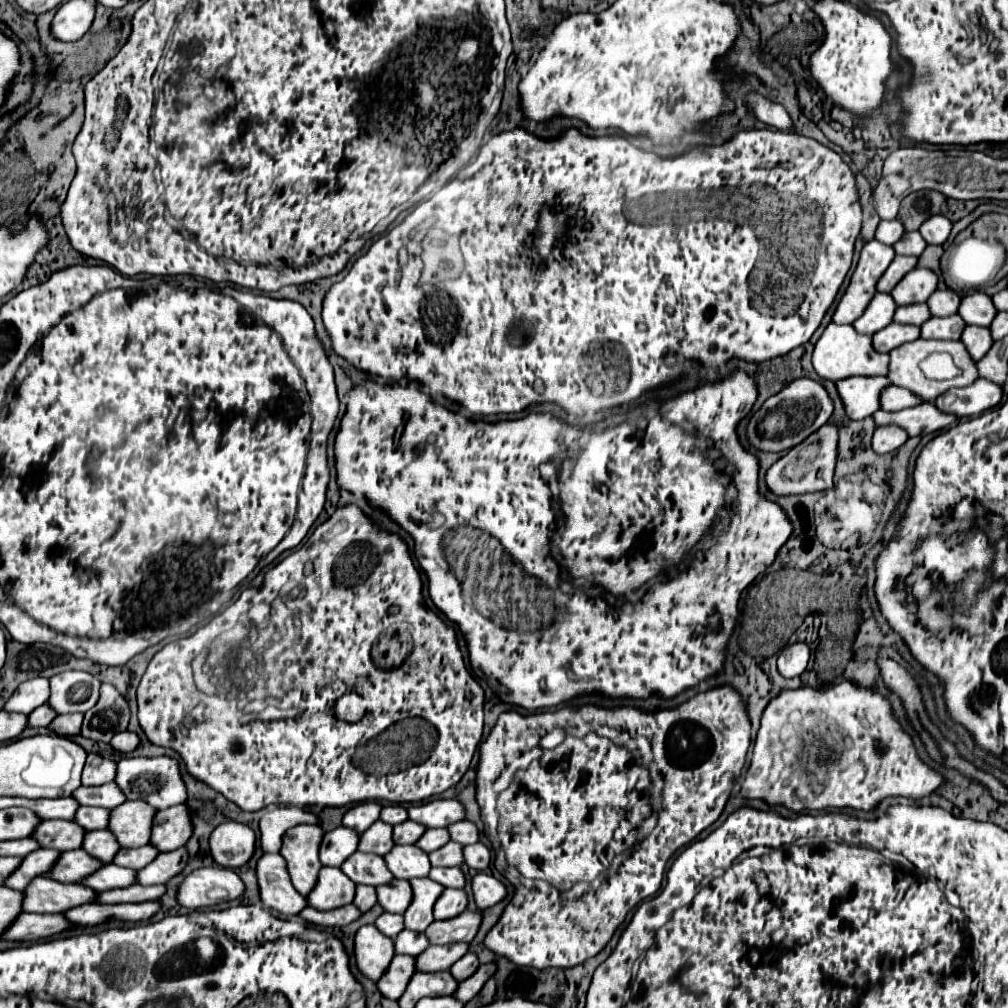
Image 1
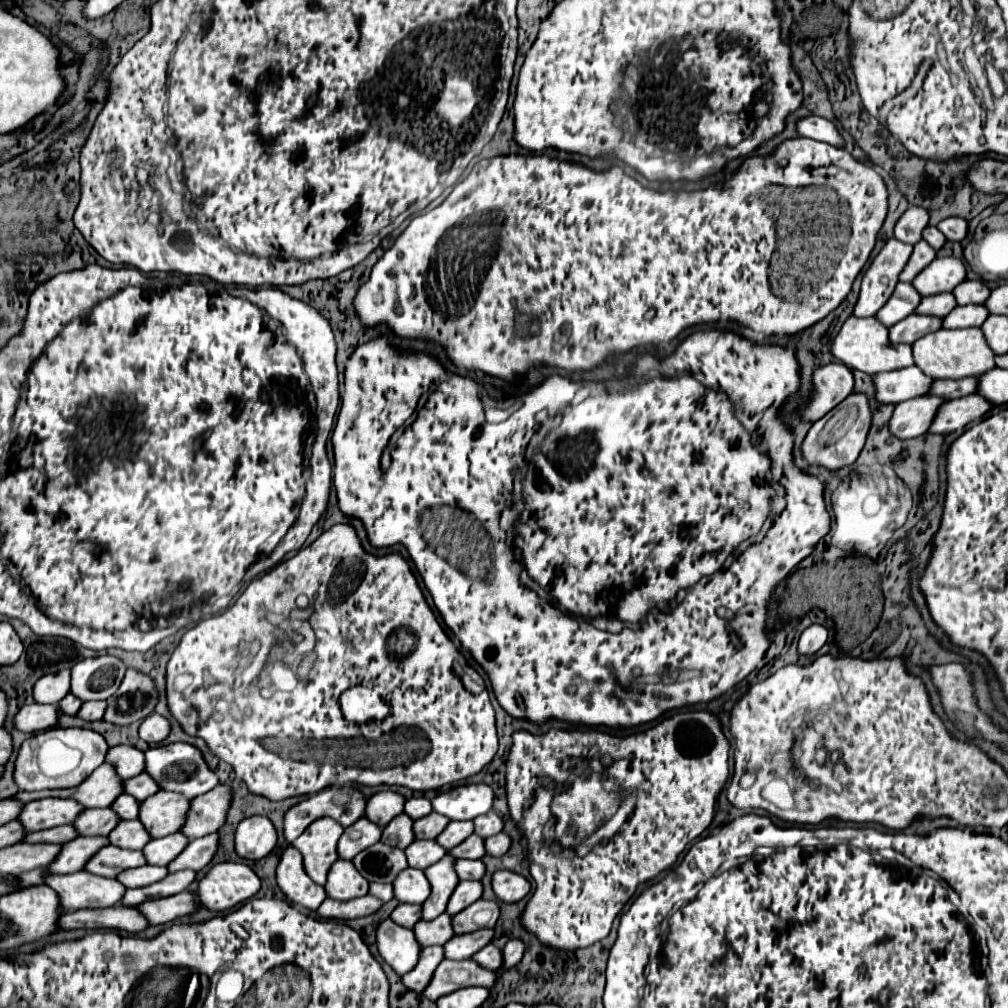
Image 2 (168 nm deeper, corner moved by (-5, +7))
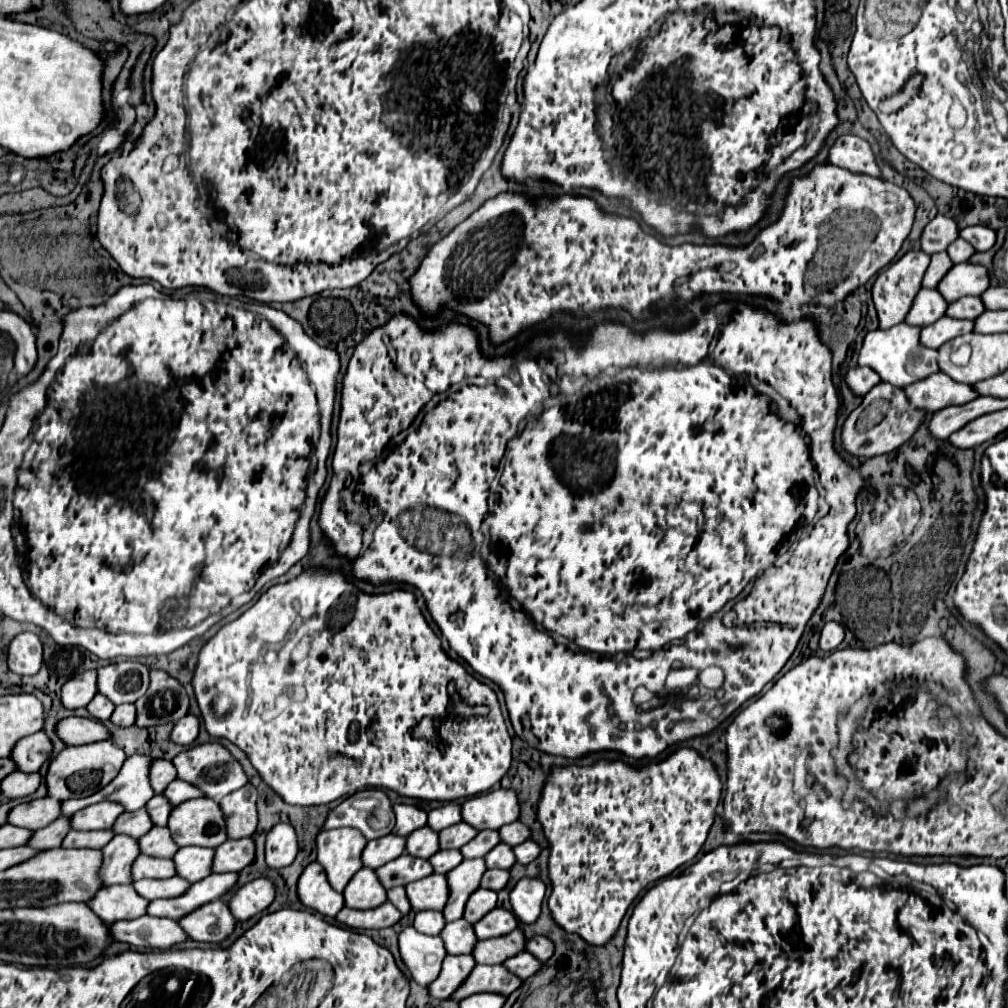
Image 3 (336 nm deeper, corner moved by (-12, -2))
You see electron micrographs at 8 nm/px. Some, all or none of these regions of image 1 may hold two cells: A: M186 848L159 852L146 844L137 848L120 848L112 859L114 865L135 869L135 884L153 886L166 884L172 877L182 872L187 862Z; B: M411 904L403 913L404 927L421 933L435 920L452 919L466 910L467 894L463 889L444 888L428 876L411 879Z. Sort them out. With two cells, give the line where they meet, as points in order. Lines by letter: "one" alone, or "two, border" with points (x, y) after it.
A: two, border (159, 852), (151, 861), (137, 871)
B: two, border (444, 888), (436, 897), (432, 907), (432, 915), (435, 919)

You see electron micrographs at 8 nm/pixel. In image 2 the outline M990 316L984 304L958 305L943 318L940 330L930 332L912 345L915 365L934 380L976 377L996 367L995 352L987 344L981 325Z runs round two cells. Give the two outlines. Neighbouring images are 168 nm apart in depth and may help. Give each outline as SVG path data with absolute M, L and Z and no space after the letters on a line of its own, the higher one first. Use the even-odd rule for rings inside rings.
M984 304L958 305L943 318L942 327L945 329L981 327L989 316L989 309L986 309Z
M981 327L945 329L926 334L912 345L915 365L934 380L976 377L996 367L995 352L987 344Z

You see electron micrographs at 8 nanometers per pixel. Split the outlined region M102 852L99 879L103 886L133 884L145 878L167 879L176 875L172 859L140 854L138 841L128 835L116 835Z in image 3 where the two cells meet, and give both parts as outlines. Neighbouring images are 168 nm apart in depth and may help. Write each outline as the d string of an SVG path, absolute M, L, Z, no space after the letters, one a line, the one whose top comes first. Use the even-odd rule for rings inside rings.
M116 835L99 851L102 852L99 879L103 886L133 884L131 865L140 854L136 838Z
M137 854L131 865L130 877L133 882L145 878L167 879L174 875L176 875L176 870L172 859Z

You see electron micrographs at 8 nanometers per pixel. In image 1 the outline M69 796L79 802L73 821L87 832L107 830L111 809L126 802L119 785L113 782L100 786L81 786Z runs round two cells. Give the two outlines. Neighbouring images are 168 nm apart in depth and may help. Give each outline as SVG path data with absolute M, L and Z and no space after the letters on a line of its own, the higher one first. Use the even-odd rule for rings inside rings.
M113 782L100 786L81 786L69 796L76 798L79 806L103 809L113 809L126 802L126 797L120 791L119 785Z
M79 806L73 821L80 824L88 831L107 830L108 818L111 816L111 809L101 807Z

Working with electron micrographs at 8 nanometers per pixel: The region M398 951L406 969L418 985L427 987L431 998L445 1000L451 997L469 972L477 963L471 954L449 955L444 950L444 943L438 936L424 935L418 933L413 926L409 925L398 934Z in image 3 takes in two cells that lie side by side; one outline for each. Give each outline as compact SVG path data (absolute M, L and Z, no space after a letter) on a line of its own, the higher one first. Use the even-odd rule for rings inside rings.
M409 925L398 934L397 945L406 969L418 985L427 987L440 974L446 951L438 936L418 933Z
M471 954L449 955L442 961L440 974L427 986L428 993L435 1000L445 1000L451 997L469 972L475 967Z

